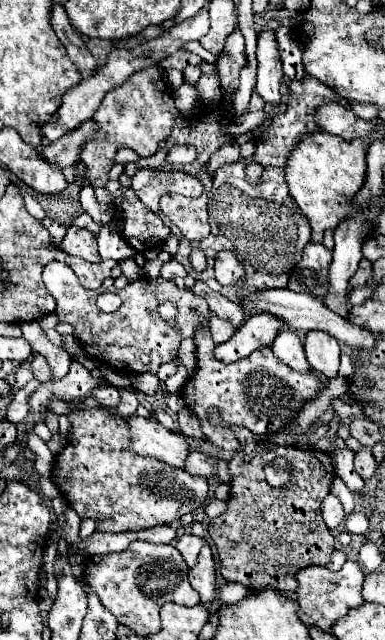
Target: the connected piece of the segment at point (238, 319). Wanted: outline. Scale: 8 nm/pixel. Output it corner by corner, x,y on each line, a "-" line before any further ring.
197,281
193,287
193,293
197,293
199,297
203,297
209,303
209,309
219,317
225,319
233,325
233,329
239,329
245,323
245,311
243,307
239,307
237,303
229,301
227,297
223,297
221,293
209,289
203,281

